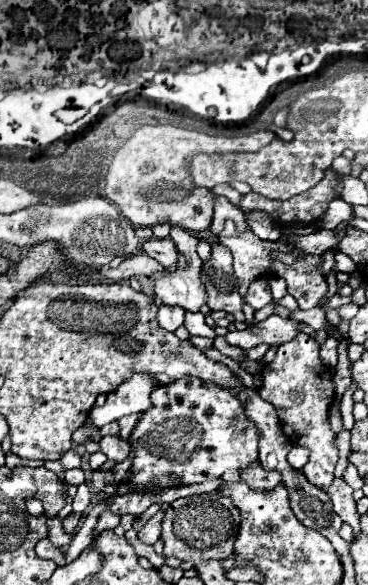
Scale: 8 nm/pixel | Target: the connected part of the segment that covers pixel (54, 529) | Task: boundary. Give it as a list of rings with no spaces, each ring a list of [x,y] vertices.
[[[53,517],[51,521],[47,521],[47,525],[49,525],[49,541],[51,541],[53,545],[63,547],[63,545],[69,545],[69,543],[71,543],[71,535],[67,535],[67,533],[63,531],[61,519]]]

